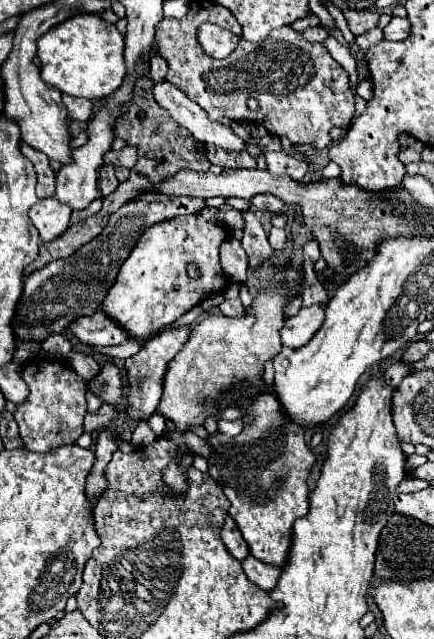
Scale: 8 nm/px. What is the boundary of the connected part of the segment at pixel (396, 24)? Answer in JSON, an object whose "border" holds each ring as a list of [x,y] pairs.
{"border":[[[393,17],[391,23],[383,31],[385,31],[385,39],[389,39],[389,41],[403,41],[411,33],[411,23],[409,23],[409,19]]]}

